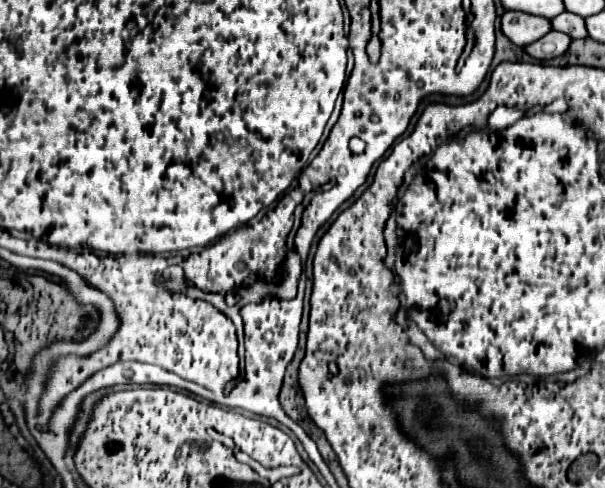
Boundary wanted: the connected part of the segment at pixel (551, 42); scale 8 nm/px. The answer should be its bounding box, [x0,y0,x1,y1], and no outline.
[526,31,572,59]

